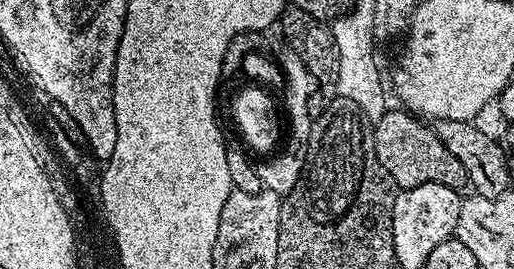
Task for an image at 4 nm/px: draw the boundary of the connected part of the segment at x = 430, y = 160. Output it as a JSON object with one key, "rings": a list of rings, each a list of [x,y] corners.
{"rings":[[[388,108],[380,120],[375,122],[372,130],[374,151],[378,162],[393,177],[393,182],[400,190],[409,190],[418,184],[446,184],[446,188],[454,188],[457,192],[468,186],[466,168],[458,164],[458,159],[438,140],[435,129],[428,130],[417,115],[407,109]]]}

